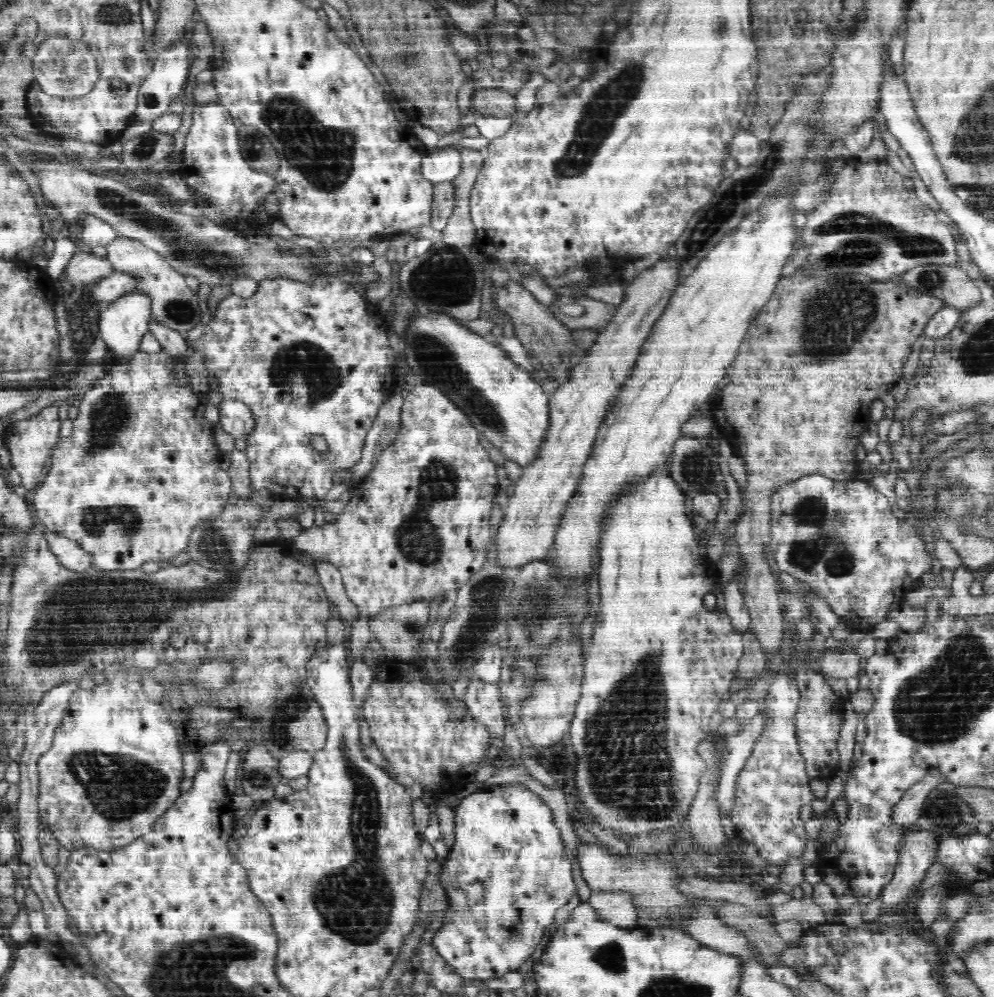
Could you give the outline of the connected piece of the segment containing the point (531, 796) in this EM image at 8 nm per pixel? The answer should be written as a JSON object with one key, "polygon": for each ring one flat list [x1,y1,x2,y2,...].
{"polygon":[[522,785,492,787,464,797,455,810,455,824,454,844,440,873,448,908,442,927,434,933,434,948,465,980,485,981,518,972,540,940,548,937,556,910,577,892,564,839,544,800]]}

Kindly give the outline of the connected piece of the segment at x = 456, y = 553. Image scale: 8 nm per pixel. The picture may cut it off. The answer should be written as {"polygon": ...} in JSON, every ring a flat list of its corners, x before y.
{"polygon":[[419,381,410,391,403,394,404,403,400,414,400,432,396,436,396,440,382,450,378,464,370,470,367,475,367,484,361,496,357,496,350,502,350,506,346,507,346,512,337,516,336,522,330,523,320,522,319,525,303,530,296,538,294,548,304,552,307,560,318,562,323,560,329,562,338,568,341,572,343,585,350,602,353,602,361,614,372,617,376,613,382,612,383,609,390,606,411,603,420,600,432,600,434,594,440,592,450,592,450,590,458,590,466,584,475,572,482,568,482,564,486,561,488,547,491,546,490,532,490,516,492,516,492,508,494,508,494,498,496,498,497,490,500,488,498,477,496,477,496,464,490,461,486,449,480,445,478,430,472,425,472,421,465,415,462,410,442,389,436,385,421,384]]}

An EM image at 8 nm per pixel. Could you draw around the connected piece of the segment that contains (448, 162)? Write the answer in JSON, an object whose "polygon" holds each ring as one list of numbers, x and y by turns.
{"polygon":[[454,146,432,151,424,151,420,172,432,184,454,180,462,170,459,149]]}

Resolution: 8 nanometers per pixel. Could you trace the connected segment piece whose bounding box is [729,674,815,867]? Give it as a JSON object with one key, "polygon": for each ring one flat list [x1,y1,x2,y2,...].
{"polygon":[[776,674,776,680,774,680,774,684,770,686,770,696,774,698,774,700,764,700,762,702,762,706,764,706,764,712,768,714,768,726,765,726,765,716,764,716,764,728,762,728,762,733,759,734,759,740,755,742,754,751,752,755,748,758,746,762,746,766,742,768,742,772,738,776,738,786,736,786,736,796,734,804,734,808,732,808,731,815,729,816,732,819,732,823,734,823,734,829,736,832,736,837,739,840,744,840,744,842,752,842,752,844,756,844,758,847,758,854,760,858,764,858,768,865,774,865,778,867,782,867,784,864,788,864,790,860,796,860,796,858,800,858,802,854,804,854,804,848,806,848,806,842,808,842,808,838,806,837,806,828,805,828,805,818,811,814,808,811,812,800,815,799,815,796,812,792,812,788,810,788,810,778,807,776,807,769,805,768,805,762,802,757,802,754,799,752,798,740,796,738,795,724,794,724,794,716,795,712,798,708,800,693,798,688,796,688,796,682,792,682,786,674]]}

